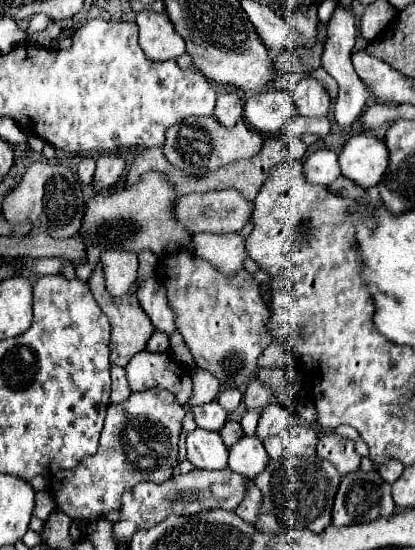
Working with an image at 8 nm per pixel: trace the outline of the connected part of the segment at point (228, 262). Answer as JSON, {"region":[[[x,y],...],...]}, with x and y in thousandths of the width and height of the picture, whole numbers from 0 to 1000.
{"region":[[[470,424],[455,456],[542,496],[586,489],[586,471],[595,467],[590,435],[576,424]]]}

